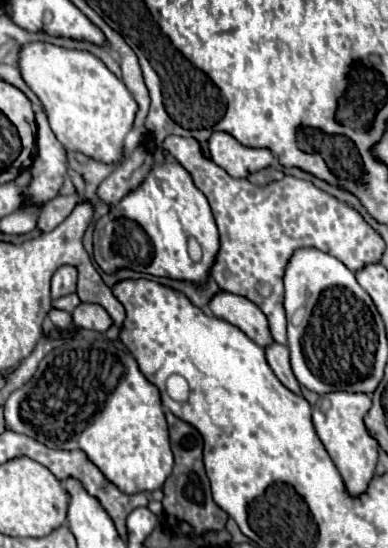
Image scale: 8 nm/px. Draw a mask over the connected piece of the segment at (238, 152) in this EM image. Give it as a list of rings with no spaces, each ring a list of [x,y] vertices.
[[[213,132],[209,138],[211,158],[233,178],[247,178],[251,172],[267,168],[273,162],[269,148],[249,148],[227,132]]]

